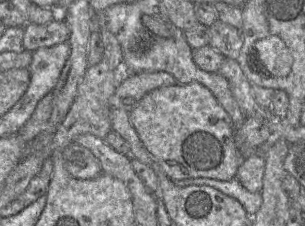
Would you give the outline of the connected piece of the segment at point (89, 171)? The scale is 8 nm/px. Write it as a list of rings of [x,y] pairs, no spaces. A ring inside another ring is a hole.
[[[77,142],[68,144],[62,150],[66,168],[77,179],[94,179],[102,173],[98,159],[86,147]]]

